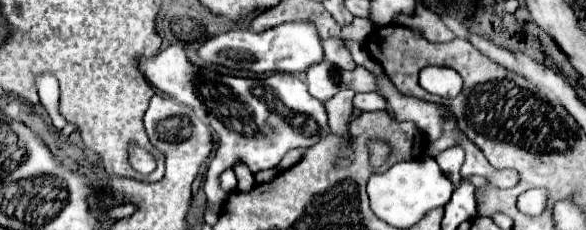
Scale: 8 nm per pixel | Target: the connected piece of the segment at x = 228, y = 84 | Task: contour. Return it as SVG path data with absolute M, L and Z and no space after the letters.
M169 45L151 59L141 59L139 67L155 89L171 95L179 103L199 103L221 123L219 131L223 133L217 135L219 141L215 157L209 163L203 185L207 199L217 205L221 205L225 199L225 193L219 189L217 177L235 161L247 163L247 167L257 173L261 169L277 167L287 151L311 147L319 139L329 135L325 105L313 99L307 93L307 85L293 73L273 73L265 77L263 83L261 79L219 75L211 69L199 69L197 73L197 67L193 67L185 59L185 51L181 45Z

